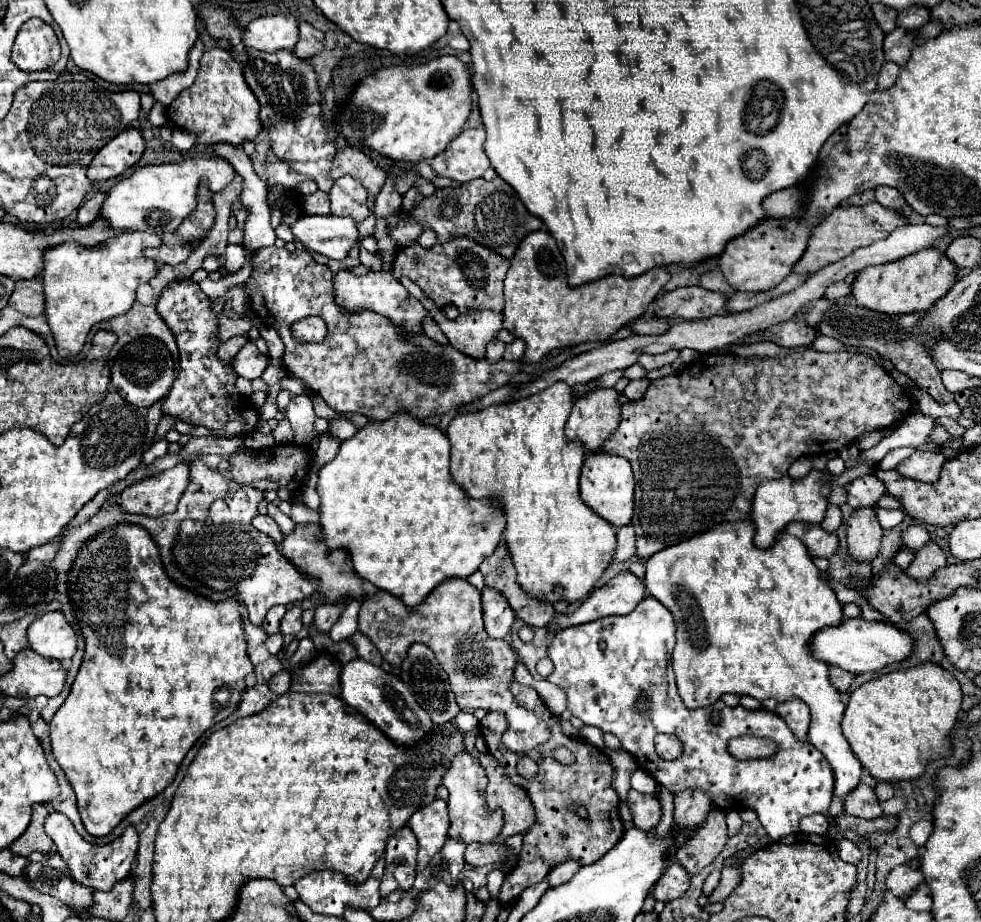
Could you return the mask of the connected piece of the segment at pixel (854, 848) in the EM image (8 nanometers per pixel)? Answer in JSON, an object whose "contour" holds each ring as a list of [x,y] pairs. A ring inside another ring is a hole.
{"contour":[[[838,839],[838,853],[840,853],[842,861],[846,861],[846,863],[858,865],[862,859],[862,851],[858,849],[858,845],[848,839]]]}

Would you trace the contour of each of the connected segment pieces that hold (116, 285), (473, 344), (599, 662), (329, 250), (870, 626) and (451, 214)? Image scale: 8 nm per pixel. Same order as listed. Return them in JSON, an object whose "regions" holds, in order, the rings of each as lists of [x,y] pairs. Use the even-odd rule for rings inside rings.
{"regions":[[[[128,231],[106,239],[98,247],[84,247],[80,243],[66,241],[44,253],[42,281],[46,315],[62,357],[76,357],[86,343],[86,335],[96,323],[130,311],[136,301],[136,287],[140,283],[148,283],[158,271],[156,261],[142,257],[142,251],[146,247],[160,247],[160,243],[162,239],[158,235]]],[[[416,291],[416,297],[422,301],[422,305],[432,313],[434,321],[440,325],[442,333],[448,337],[450,345],[456,347],[460,353],[484,359],[484,349],[488,341],[492,341],[498,331],[502,329],[502,317],[494,311],[470,311],[466,315],[458,315],[456,321],[448,321],[442,311],[434,307],[434,303],[422,295],[422,291]]],[[[648,595],[630,615],[604,617],[592,623],[562,629],[548,649],[548,657],[554,663],[554,671],[548,677],[548,681],[564,689],[564,693],[568,695],[568,709],[574,717],[578,717],[584,725],[594,725],[602,729],[604,733],[616,735],[622,741],[624,751],[628,751],[636,759],[638,767],[648,771],[648,775],[652,775],[670,793],[678,793],[684,789],[702,789],[712,797],[714,807],[722,811],[754,809],[758,813],[762,827],[774,841],[796,833],[802,817],[808,817],[814,813],[826,815],[832,801],[832,789],[834,789],[832,767],[816,747],[812,747],[810,743],[800,743],[794,737],[794,733],[788,729],[784,719],[764,709],[748,711],[744,707],[728,707],[724,705],[724,701],[718,701],[712,707],[704,707],[698,711],[690,711],[684,707],[678,695],[676,679],[672,671],[672,649],[676,643],[674,633],[676,633],[676,625],[674,625],[672,613],[658,599],[652,599],[652,595]],[[640,697],[648,701],[646,713],[638,709]],[[714,713],[720,717],[718,723],[710,723]],[[658,733],[676,735],[684,747],[682,757],[678,757],[676,761],[660,759],[654,751],[654,737]],[[740,735],[772,739],[778,743],[778,753],[770,759],[738,761],[728,753],[726,745],[730,739]]],[[[304,215],[292,225],[292,233],[310,251],[322,253],[328,259],[342,261],[358,243],[360,233],[356,221],[336,215]]],[[[862,617],[846,619],[838,627],[826,627],[818,631],[812,639],[812,651],[818,659],[824,659],[828,665],[838,665],[850,673],[872,673],[880,671],[886,665],[904,661],[914,651],[912,637],[892,623],[870,623]]],[[[500,177],[492,181],[472,179],[458,187],[436,189],[434,195],[424,197],[412,211],[404,211],[402,207],[398,207],[392,215],[386,217],[386,233],[390,233],[400,221],[406,221],[408,217],[420,223],[424,229],[430,227],[436,233],[438,243],[446,243],[446,239],[456,237],[470,237],[482,247],[496,251],[504,259],[512,259],[524,235],[542,229],[542,221],[526,211],[516,191]]]]}

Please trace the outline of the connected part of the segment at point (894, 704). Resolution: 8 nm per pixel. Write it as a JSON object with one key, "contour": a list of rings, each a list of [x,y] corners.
{"contour":[[[924,663],[908,671],[886,673],[876,681],[864,683],[860,689],[852,691],[844,711],[842,731],[846,741],[850,743],[850,749],[862,763],[862,767],[876,781],[888,781],[888,783],[912,781],[924,775],[930,761],[952,755],[952,747],[948,739],[950,739],[950,731],[958,723],[960,703],[962,703],[960,683],[940,665]]]}

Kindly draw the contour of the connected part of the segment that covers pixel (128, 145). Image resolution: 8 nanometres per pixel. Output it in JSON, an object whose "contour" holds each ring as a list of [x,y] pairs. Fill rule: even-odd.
{"contour":[[[128,127],[124,133],[116,135],[110,143],[106,143],[88,167],[90,181],[104,181],[110,177],[122,175],[126,169],[136,165],[146,149],[146,141],[142,139],[140,131]]]}

